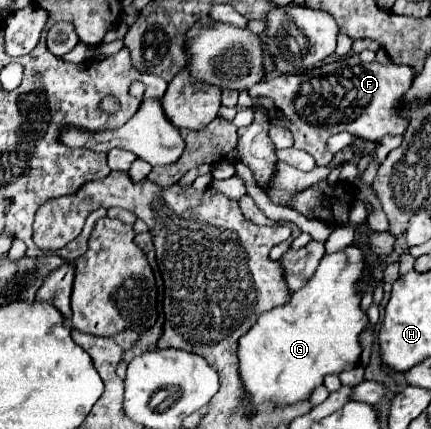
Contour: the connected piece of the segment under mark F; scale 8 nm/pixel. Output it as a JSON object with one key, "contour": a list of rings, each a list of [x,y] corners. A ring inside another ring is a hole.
{"contour":[[[351,55],[305,73],[265,79],[251,87],[249,95],[253,99],[271,99],[275,109],[291,121],[291,133],[295,139],[293,147],[311,153],[317,165],[327,165],[331,161],[327,139],[335,133],[347,131],[365,141],[377,141],[385,135],[403,135],[409,121],[397,111],[397,105],[411,87],[411,81],[413,69],[407,65],[381,65],[377,61],[363,63],[359,55]]]}

